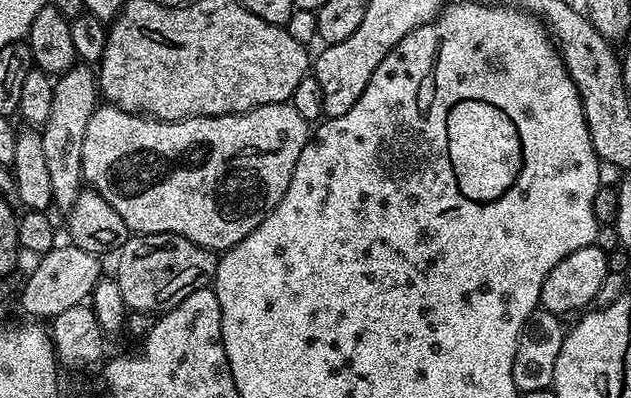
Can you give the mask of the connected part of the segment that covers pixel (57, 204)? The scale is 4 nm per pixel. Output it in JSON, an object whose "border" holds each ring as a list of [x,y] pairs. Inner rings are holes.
{"border":[[[74,65],[52,84],[53,100],[50,113],[42,124],[42,150],[50,172],[50,193],[55,210],[66,213],[74,205],[82,190],[82,140],[86,138],[86,125],[98,106],[98,75],[91,66]]]}

